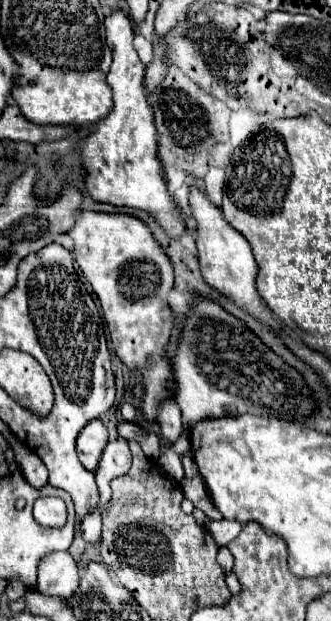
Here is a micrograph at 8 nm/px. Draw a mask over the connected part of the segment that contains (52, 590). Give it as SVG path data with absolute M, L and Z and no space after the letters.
M69 552L47 554L39 562L35 590L43 596L71 598L79 586L79 570Z

